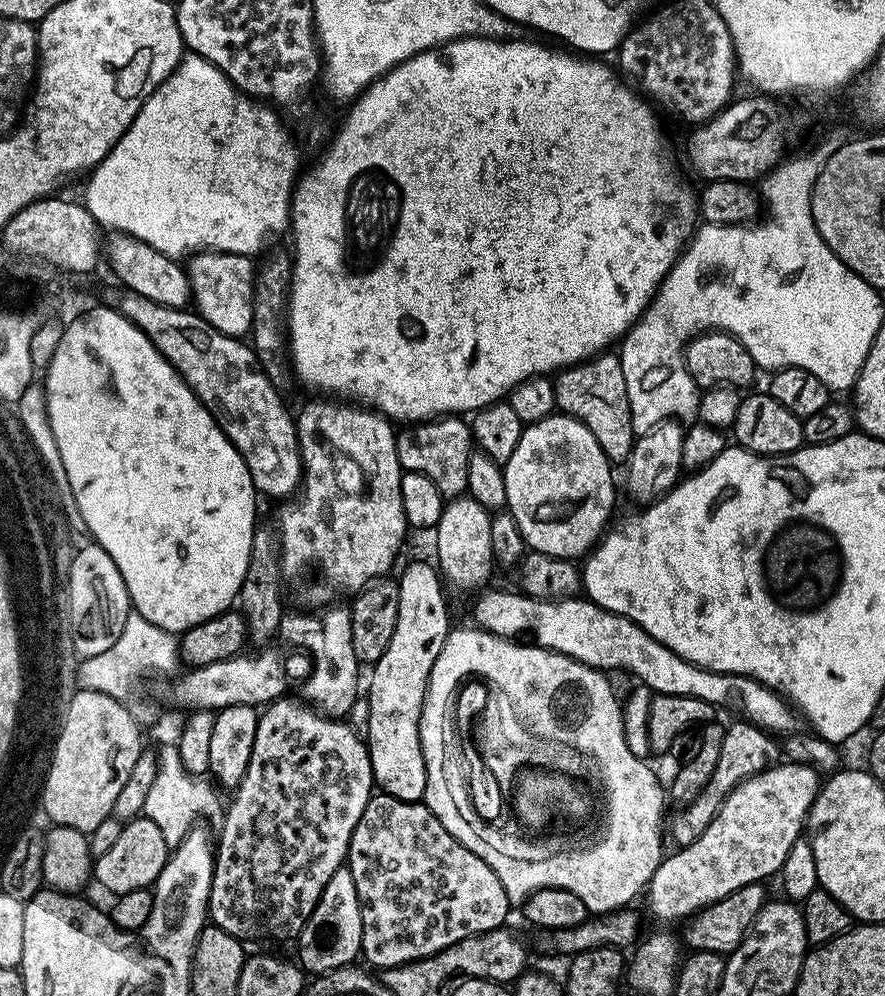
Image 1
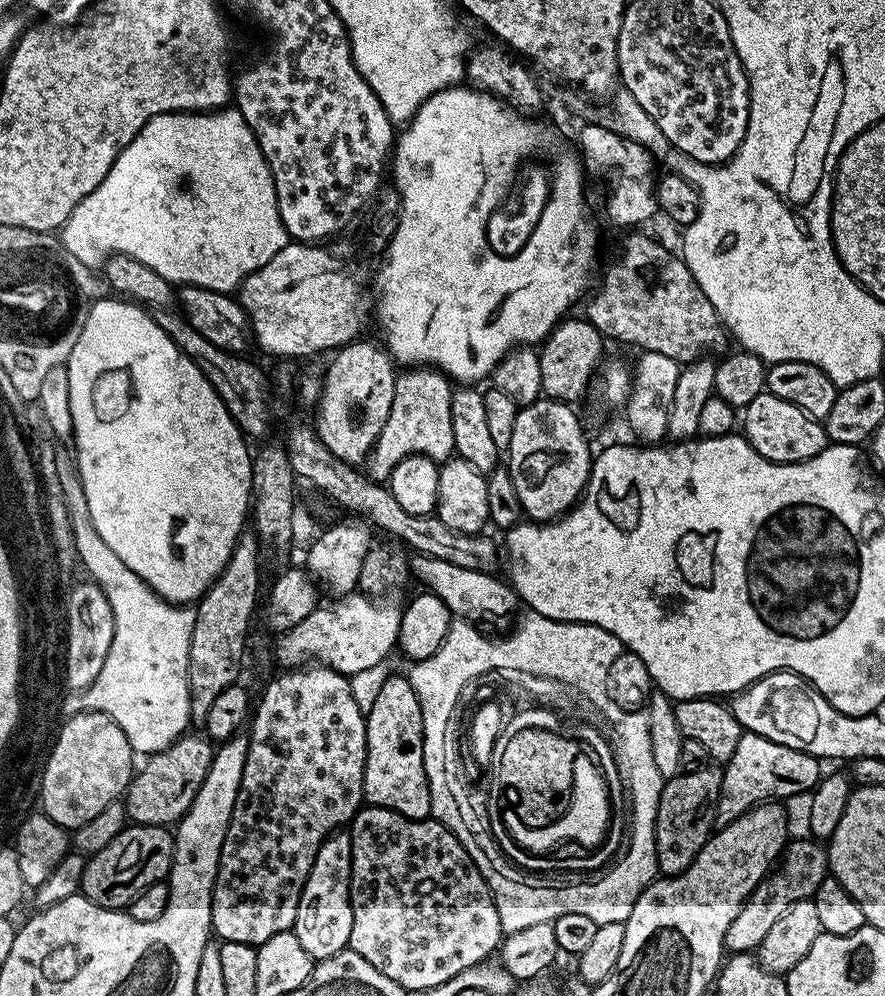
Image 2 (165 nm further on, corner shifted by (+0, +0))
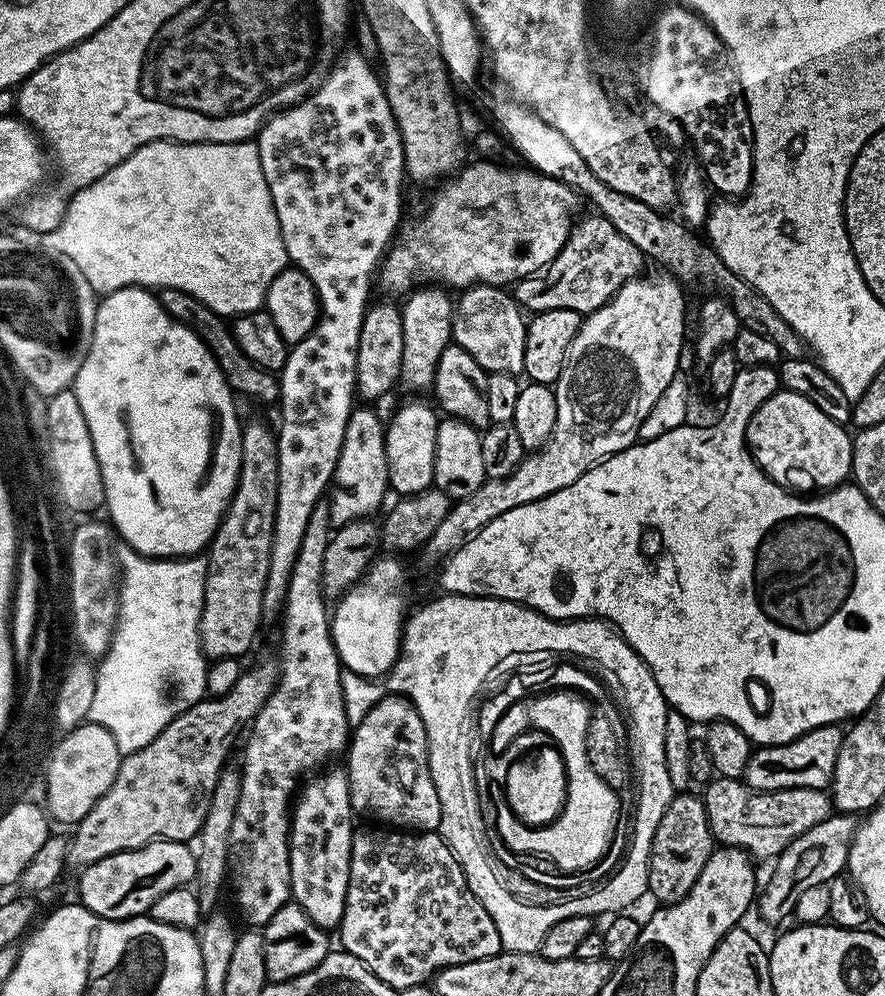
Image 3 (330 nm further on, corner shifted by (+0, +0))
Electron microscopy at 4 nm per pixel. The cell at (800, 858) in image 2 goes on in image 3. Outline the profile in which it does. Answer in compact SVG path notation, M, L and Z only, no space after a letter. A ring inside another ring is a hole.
M833 814L828 816L818 826L810 826L806 834L794 838L786 850L775 857L772 877L763 881L758 892L758 908L760 916L768 924L780 924L787 916L791 917L796 911L798 898L810 886L827 885L828 881L841 875L847 869L848 855L852 839L856 837L858 820L852 814Z

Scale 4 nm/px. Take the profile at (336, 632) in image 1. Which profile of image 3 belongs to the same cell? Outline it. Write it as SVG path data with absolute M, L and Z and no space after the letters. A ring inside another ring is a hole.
M353 407L348 419L346 438L342 442L342 454L338 458L336 473L332 476L330 485L330 495L326 500L330 510L330 518L333 525L336 526L346 522L363 520L376 514L372 512L378 511L377 513L379 513L384 495L389 495L390 492L386 450L384 449L386 424L383 419L380 421L379 414L372 408L375 407Z

